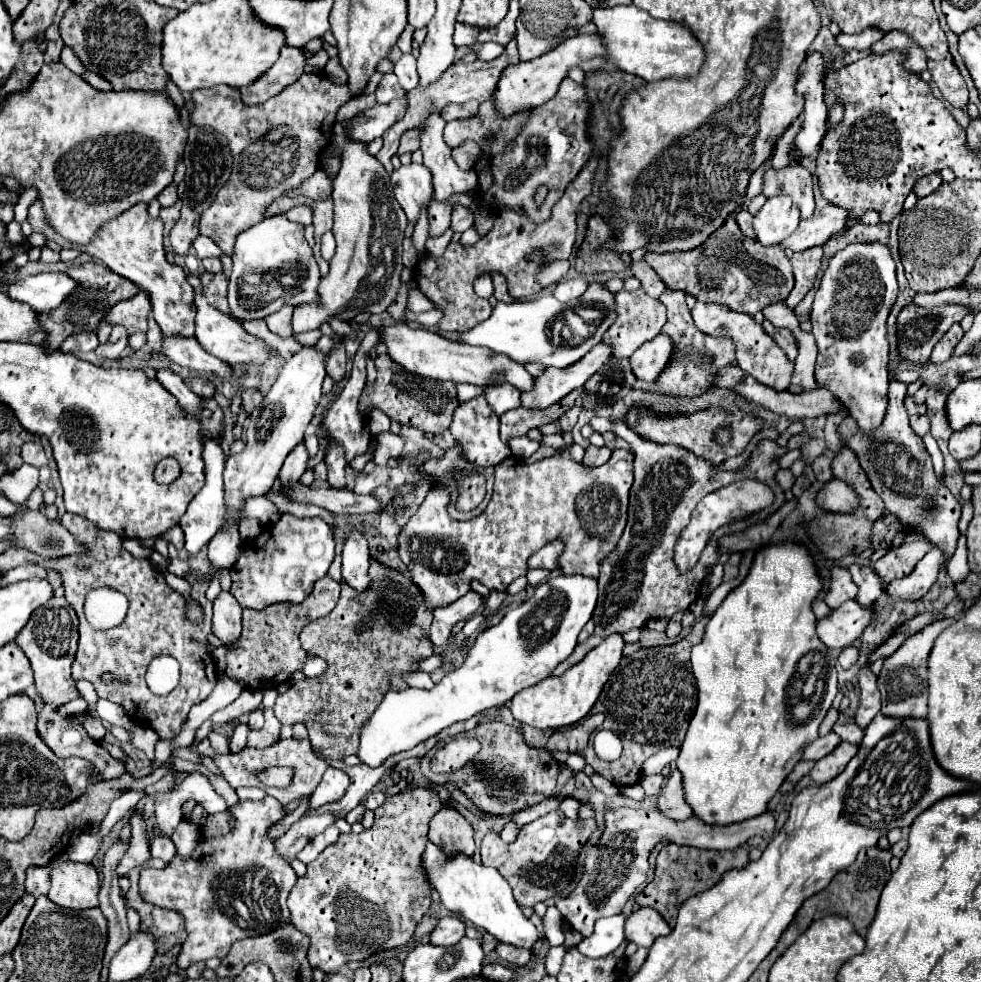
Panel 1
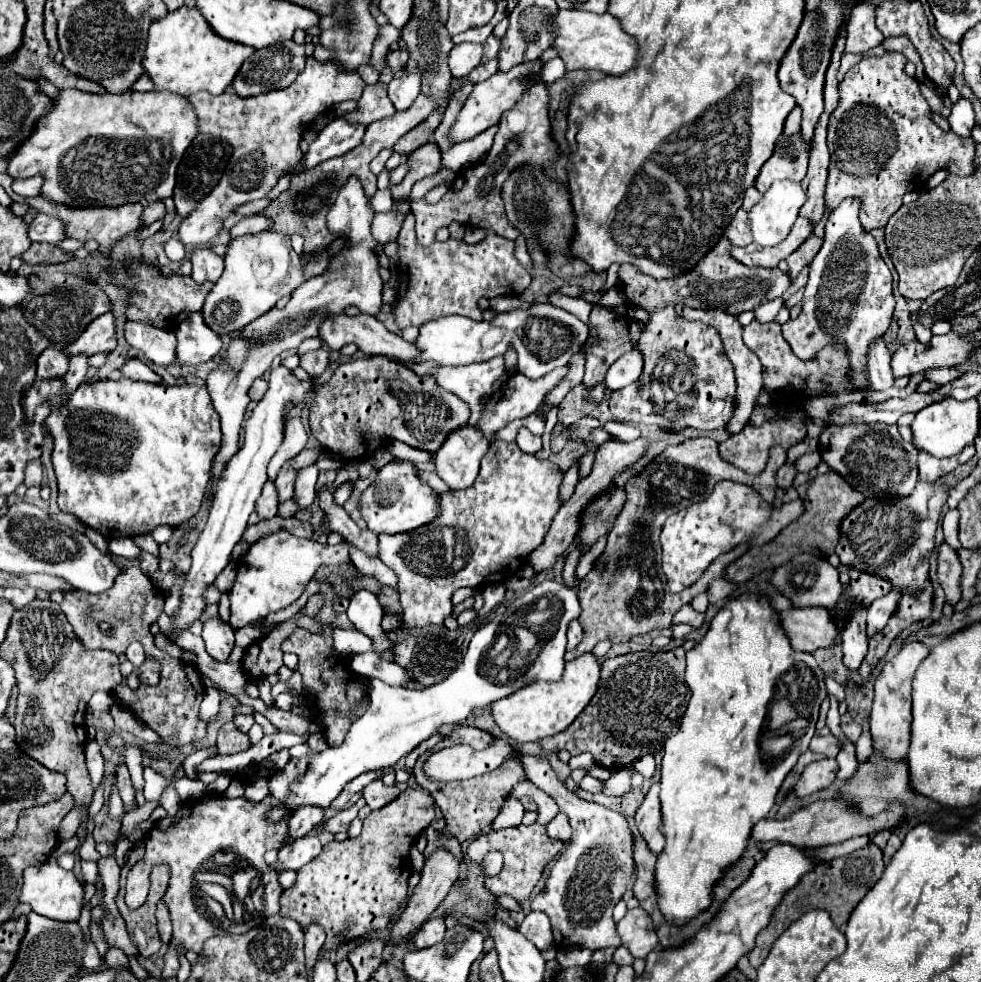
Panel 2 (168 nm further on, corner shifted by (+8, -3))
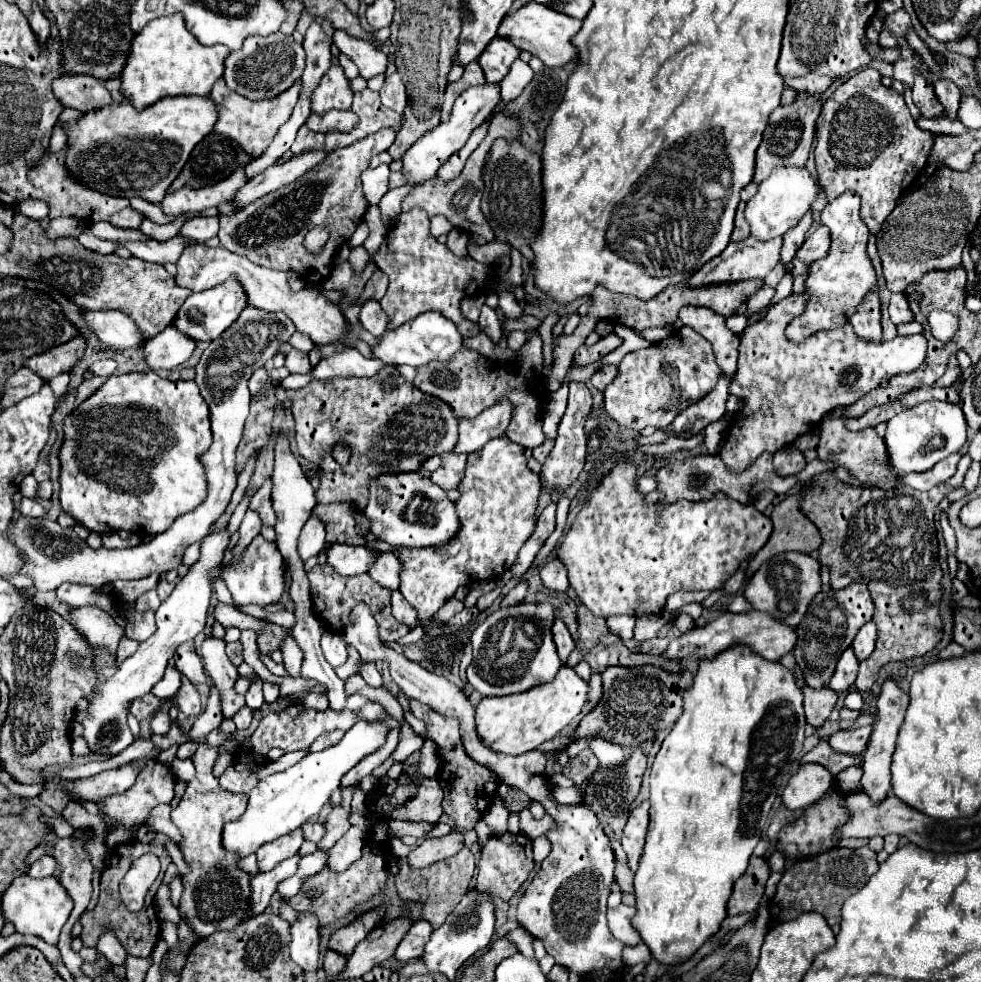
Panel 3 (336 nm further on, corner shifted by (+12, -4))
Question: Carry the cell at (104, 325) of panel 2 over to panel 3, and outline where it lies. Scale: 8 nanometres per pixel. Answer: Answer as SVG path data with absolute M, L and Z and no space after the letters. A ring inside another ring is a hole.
M77 335L75 339L53 347L49 351L43 351L39 355L33 355L25 361L25 367L37 371L43 379L57 377L59 373L65 373L75 367L75 361L83 359L83 353L87 349L87 341L83 335Z

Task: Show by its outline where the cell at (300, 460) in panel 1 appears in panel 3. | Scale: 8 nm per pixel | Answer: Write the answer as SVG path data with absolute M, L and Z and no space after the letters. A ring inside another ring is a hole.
M249 509L249 511L245 513L245 519L243 519L241 527L239 527L239 535L241 535L241 537L239 537L239 541L237 541L235 549L233 549L233 561L241 557L243 549L253 541L253 537L259 535L259 531L261 531L261 517L259 517L257 511Z

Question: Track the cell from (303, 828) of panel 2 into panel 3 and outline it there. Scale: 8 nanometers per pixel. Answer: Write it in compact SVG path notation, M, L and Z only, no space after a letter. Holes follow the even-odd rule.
M291 831L291 835L283 835L279 839L273 839L271 843L265 843L257 851L257 861L261 871L271 871L279 861L295 855L303 843L303 831Z

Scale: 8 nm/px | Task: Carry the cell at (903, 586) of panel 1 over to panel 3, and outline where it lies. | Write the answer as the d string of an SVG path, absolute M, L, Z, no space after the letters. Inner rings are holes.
M869 621L869 623L865 623L865 625L859 629L859 633L857 633L855 641L853 641L853 649L855 649L855 655L857 655L859 661L867 659L867 657L873 653L873 649L875 649L875 639L877 639L875 623Z

